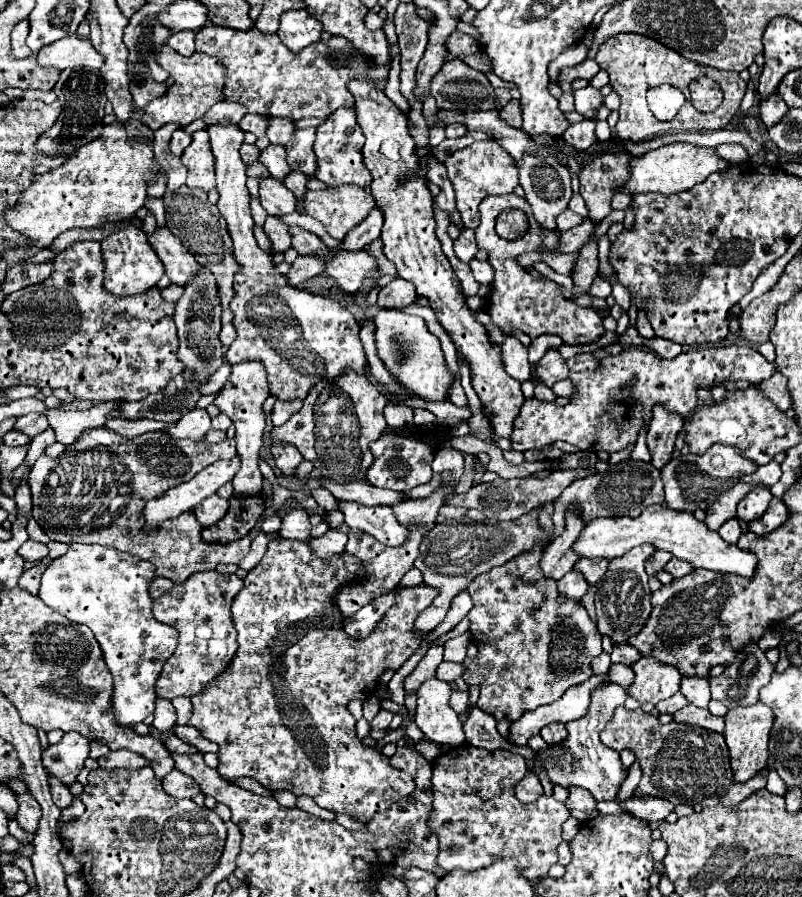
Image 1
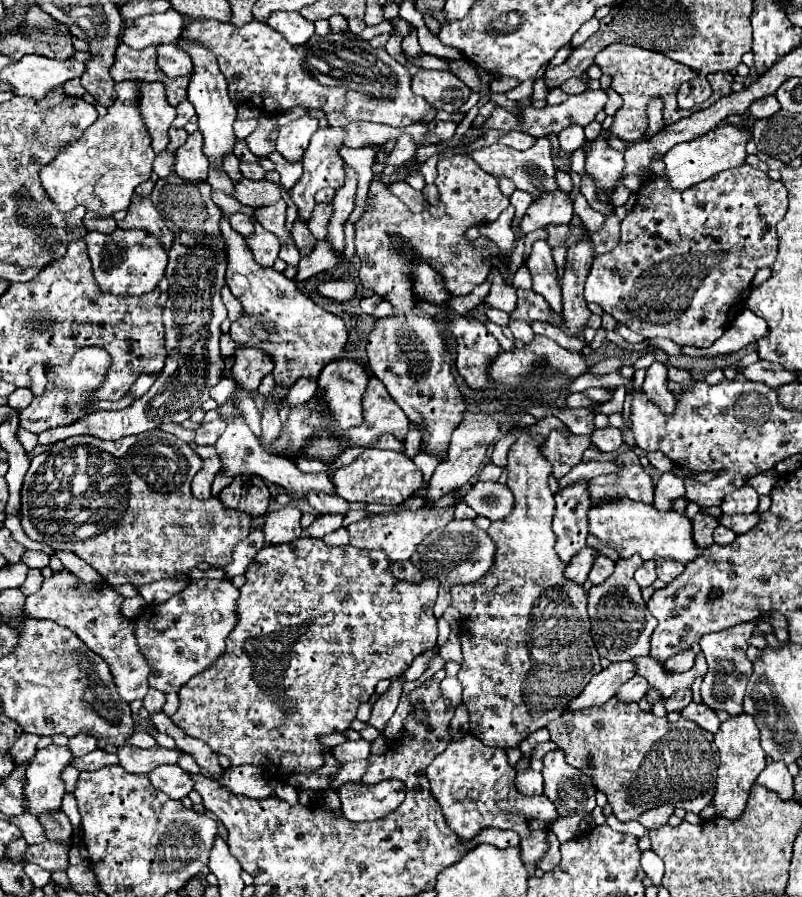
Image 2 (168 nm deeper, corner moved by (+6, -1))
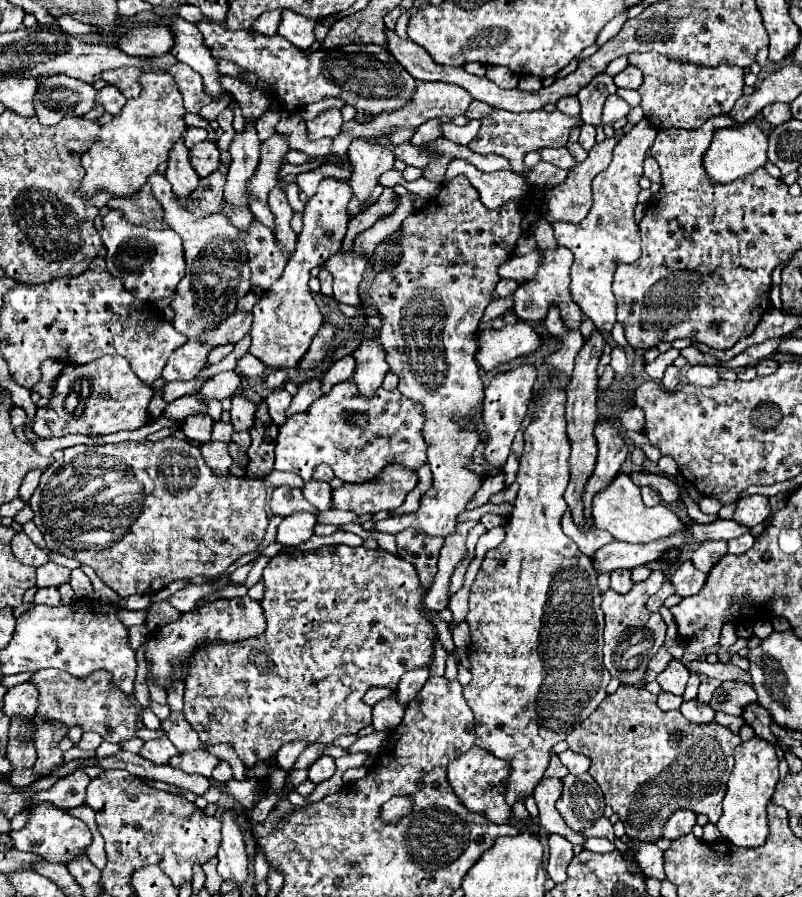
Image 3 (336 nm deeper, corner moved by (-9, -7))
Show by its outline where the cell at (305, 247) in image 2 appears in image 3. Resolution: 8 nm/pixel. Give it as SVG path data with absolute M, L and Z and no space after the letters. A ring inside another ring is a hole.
M321 267L321 271L319 271L319 279L321 279L321 293L333 295L333 277L331 277L331 273L327 273L325 267Z

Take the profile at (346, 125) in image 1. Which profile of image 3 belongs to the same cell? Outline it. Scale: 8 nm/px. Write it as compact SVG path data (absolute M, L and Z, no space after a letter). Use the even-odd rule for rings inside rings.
M329 177L319 183L317 193L305 203L303 231L297 239L297 249L293 257L289 259L281 279L273 283L273 287L267 291L267 297L261 297L259 303L253 307L253 327L251 327L253 343L249 353L255 355L269 371L295 367L297 361L307 351L307 347L311 345L315 331L321 327L323 317L307 287L307 281L311 277L309 271L313 267L323 265L327 261L327 255L339 251L347 231L349 215L345 209L351 197L353 191L347 181L337 181Z

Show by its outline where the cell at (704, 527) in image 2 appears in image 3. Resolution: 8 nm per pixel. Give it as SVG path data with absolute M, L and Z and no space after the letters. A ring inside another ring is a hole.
M703 541L691 555L693 565L707 573L727 553L727 541Z

